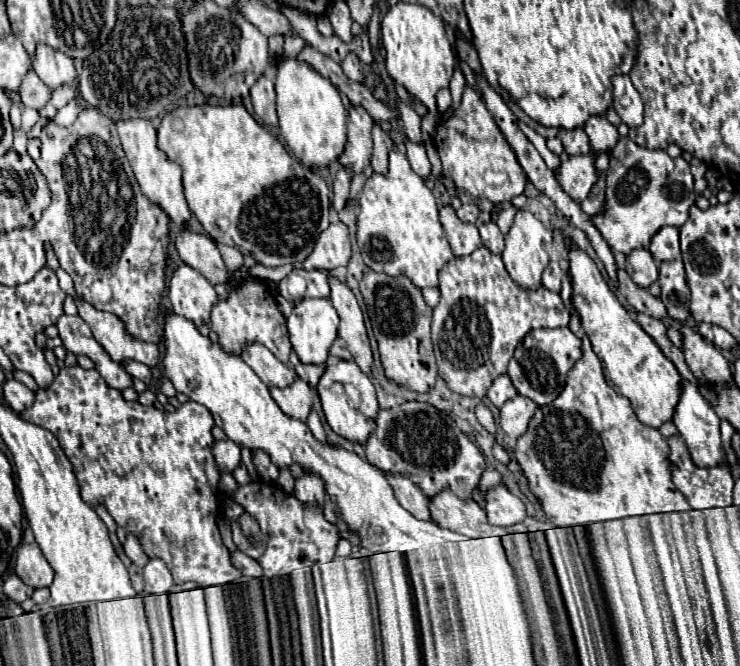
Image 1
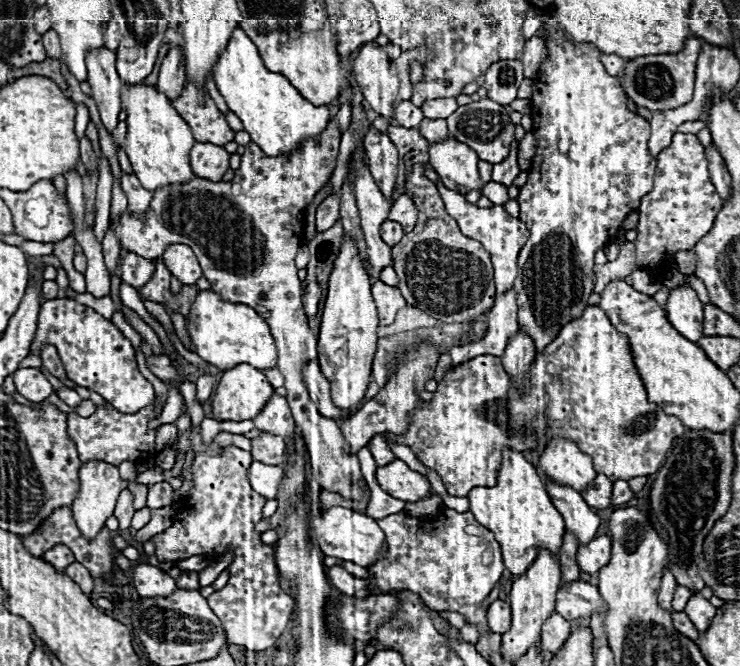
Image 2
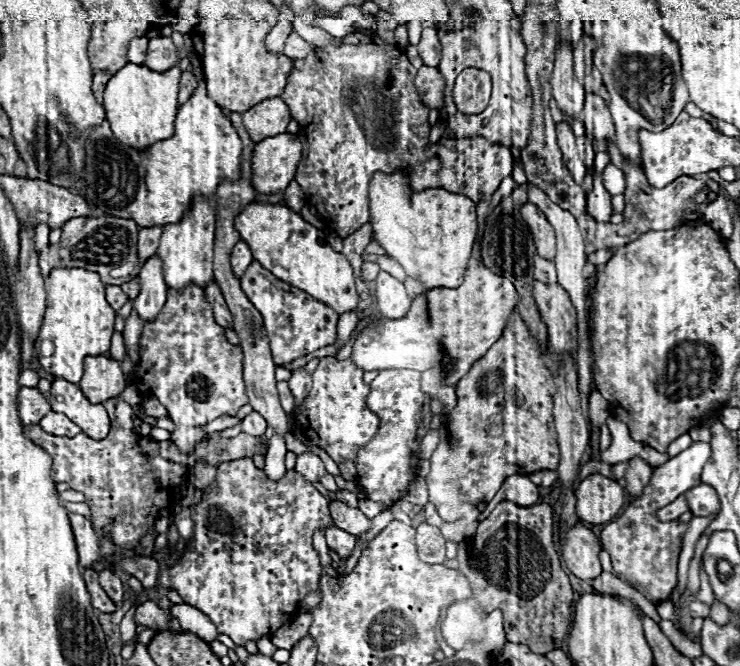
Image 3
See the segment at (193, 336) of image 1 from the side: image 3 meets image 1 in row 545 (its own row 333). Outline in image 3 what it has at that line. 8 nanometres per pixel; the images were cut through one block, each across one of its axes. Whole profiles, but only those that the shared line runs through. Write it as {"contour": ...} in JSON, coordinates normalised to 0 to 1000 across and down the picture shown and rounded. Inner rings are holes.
{"contour":[[[562,444],[557,453],[557,462],[546,477],[524,480],[514,477],[511,483],[500,483],[489,502],[481,508],[476,520],[476,544],[489,553],[492,559],[514,559],[514,556],[576,556],[592,547],[603,532],[600,505],[584,502],[584,492],[578,489],[578,465],[573,444]]]}

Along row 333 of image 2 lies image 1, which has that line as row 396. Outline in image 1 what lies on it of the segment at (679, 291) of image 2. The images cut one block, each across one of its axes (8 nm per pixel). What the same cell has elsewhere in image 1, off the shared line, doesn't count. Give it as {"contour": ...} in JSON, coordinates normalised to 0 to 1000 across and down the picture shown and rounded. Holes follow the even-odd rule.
{"contour":[[[927,571],[919,574],[919,601],[914,607],[914,619],[911,619],[908,634],[914,637],[919,655],[924,658],[941,700],[957,703],[957,700],[968,700],[976,694],[978,682],[973,676],[973,628],[968,625],[962,610],[949,598],[943,583],[930,577]]]}

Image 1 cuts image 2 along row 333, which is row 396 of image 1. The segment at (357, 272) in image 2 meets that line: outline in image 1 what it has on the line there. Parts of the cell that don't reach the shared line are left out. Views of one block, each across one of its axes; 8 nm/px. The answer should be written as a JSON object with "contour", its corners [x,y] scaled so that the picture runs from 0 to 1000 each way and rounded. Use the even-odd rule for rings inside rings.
{"contour":[[[459,541],[457,547],[441,550],[441,559],[435,562],[427,586],[430,586],[432,604],[435,604],[438,628],[446,637],[446,643],[457,655],[462,655],[473,664],[492,667],[497,661],[497,655],[508,646],[511,604],[508,604],[508,583],[505,583],[503,571],[481,550],[481,544]]]}

